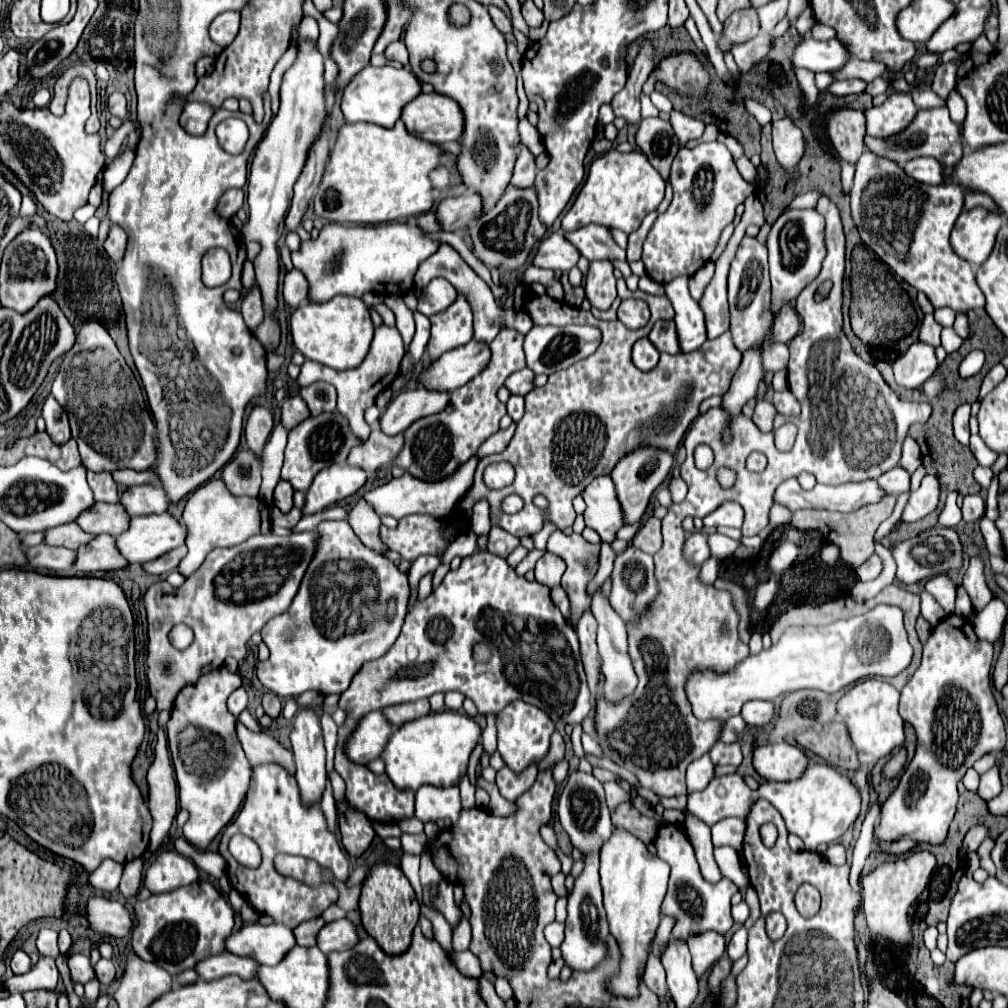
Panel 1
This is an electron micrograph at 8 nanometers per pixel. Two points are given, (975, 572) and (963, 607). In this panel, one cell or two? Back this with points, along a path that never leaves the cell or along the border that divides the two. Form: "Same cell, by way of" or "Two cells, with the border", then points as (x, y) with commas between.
Two cells, with the border (964, 587), (966, 588), (968, 595), (970, 596), (974, 611)

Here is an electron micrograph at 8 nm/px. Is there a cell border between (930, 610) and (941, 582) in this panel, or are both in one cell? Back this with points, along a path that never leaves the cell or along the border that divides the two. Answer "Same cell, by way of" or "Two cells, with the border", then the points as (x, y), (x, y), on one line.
Two cells, with the border (923, 588), (942, 606), (946, 616)

